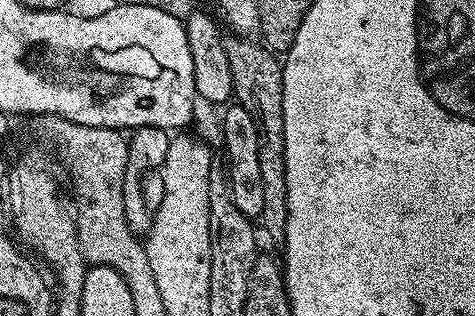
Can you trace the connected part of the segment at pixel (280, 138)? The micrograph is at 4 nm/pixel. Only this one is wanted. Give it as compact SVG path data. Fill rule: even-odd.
M243 35L224 36L229 71L233 71L233 97L253 115L257 127L257 161L285 161L285 123L283 122L283 66L280 58L258 40Z

